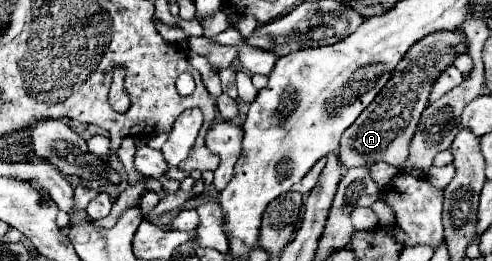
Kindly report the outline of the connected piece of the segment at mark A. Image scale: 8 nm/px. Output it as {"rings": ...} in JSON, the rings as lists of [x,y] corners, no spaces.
{"rings":[[[441,30],[417,40],[407,50],[407,54],[397,64],[387,84],[383,86],[383,90],[375,96],[375,100],[361,112],[361,116],[341,136],[339,158],[343,166],[353,168],[353,166],[373,164],[379,160],[395,168],[405,166],[413,134],[417,130],[421,112],[427,108],[429,94],[437,80],[437,74],[441,74],[447,66],[453,64],[457,56],[455,48],[461,42],[461,38],[463,38],[461,30]]]}

